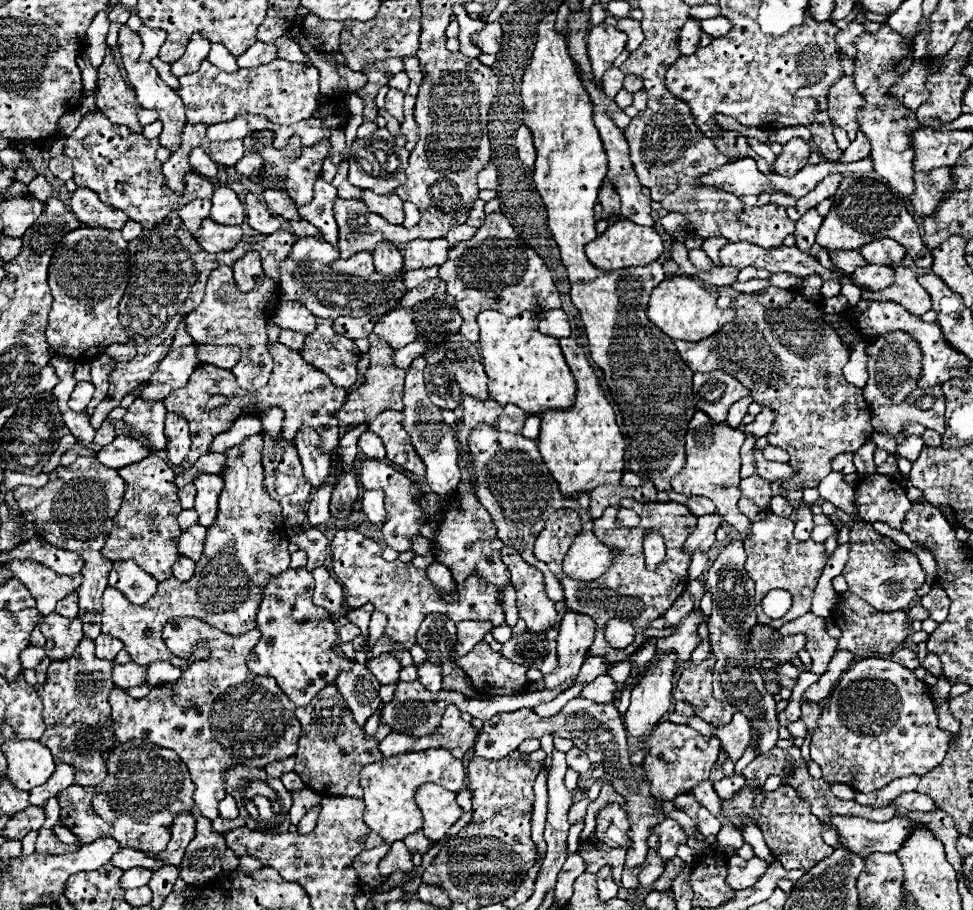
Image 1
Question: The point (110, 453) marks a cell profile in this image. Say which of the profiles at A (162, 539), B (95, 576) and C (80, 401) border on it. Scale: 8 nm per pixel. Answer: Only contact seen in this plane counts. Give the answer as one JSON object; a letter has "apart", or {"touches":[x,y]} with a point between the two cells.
{"A":{"touches":[135,462]},"B":{"touches":[105,465]},"C":"apart"}

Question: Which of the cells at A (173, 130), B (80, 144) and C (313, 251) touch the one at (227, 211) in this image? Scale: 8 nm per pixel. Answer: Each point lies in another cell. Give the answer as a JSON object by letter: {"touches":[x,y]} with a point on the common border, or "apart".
{"A":"apart","B":{"touches":[214,191]},"C":"apart"}

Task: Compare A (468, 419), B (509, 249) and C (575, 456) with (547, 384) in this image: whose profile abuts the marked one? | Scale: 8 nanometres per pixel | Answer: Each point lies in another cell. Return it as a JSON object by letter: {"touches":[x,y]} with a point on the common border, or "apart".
{"A":{"touches":[496,401]},"B":{"touches":[501,313]},"C":{"touches":[573,377]}}

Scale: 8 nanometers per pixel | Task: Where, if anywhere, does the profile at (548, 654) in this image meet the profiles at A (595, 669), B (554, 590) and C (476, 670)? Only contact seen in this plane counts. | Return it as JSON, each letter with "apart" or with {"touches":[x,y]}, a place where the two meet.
{"A":"apart","B":"apart","C":{"touches":[513,661]}}

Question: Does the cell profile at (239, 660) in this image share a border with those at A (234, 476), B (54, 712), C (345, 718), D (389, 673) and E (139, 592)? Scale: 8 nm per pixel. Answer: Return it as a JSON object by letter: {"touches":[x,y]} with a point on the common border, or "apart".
{"A":{"touches":[204,622]},"B":{"touches":[111,715]},"C":{"touches":[300,730]},"D":"apart","E":"apart"}

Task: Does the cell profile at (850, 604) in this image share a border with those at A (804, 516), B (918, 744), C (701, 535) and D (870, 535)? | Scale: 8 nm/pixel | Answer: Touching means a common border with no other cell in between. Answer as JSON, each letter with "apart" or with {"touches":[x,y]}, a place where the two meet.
{"A":"apart","B":{"touches":[872,656]},"C":"apart","D":{"touches":[873,606]}}

